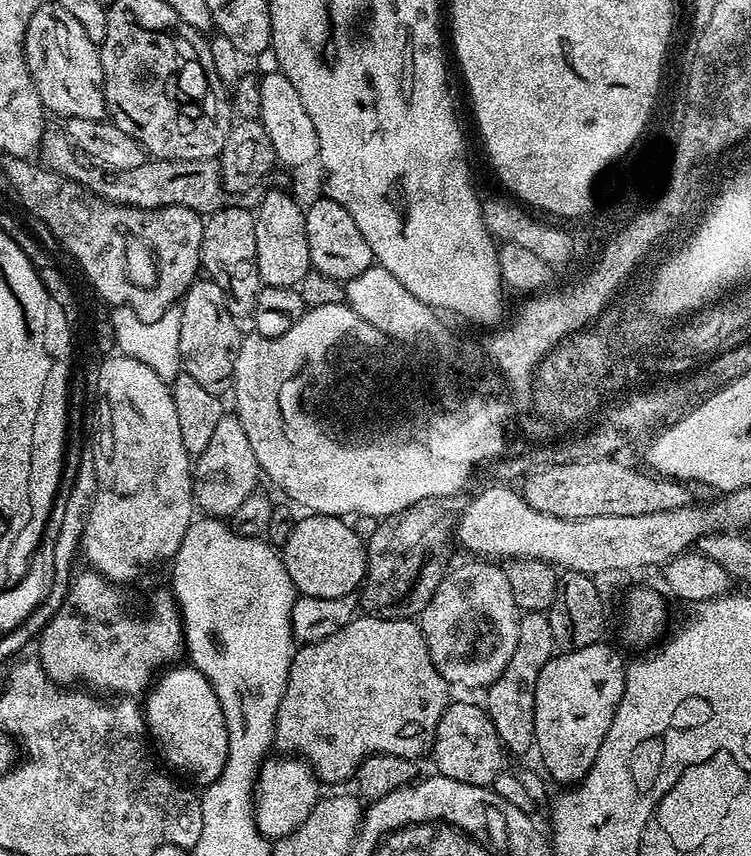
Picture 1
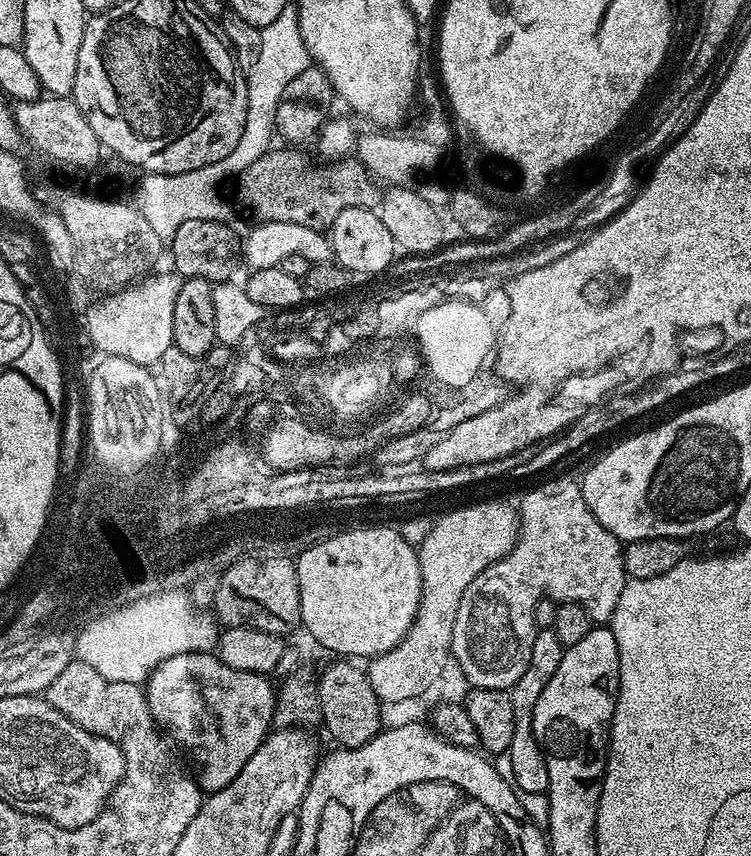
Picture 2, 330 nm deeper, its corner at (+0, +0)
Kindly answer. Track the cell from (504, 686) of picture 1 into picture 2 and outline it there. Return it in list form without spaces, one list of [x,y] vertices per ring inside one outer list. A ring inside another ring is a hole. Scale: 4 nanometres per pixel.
[[[539,629],[530,646],[530,662],[526,662],[526,670],[522,670],[522,678],[518,678],[518,682],[510,689],[514,702],[514,738],[510,738],[510,746],[506,754],[514,770],[511,783],[517,792],[526,790],[529,794],[545,794],[548,791],[550,773],[546,771],[546,758],[534,738],[532,711],[534,706],[538,706],[538,698],[542,695],[542,690],[546,690],[546,682],[554,678],[554,670],[558,670],[558,662],[562,662],[565,647],[562,642],[558,642],[558,634],[552,629]]]

